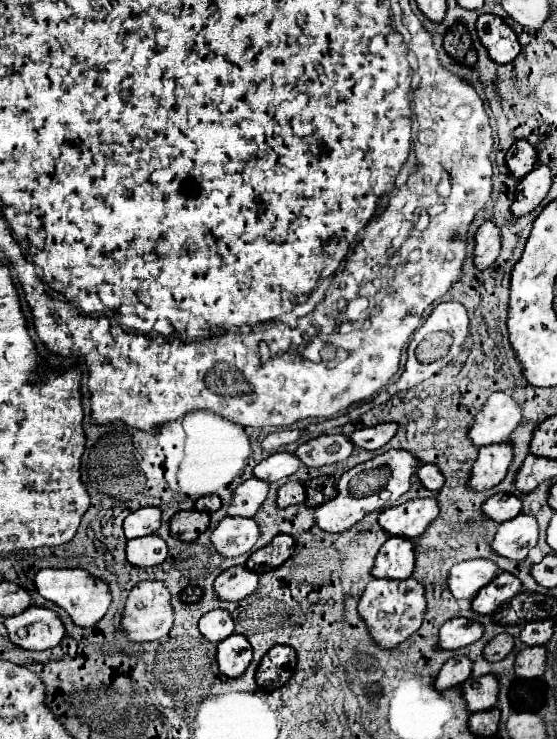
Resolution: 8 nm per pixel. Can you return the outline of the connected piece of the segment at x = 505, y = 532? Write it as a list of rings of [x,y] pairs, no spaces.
[[[519,513],[515,519],[503,521],[493,541],[493,549],[513,561],[521,561],[527,557],[529,549],[537,545],[539,525],[533,515]]]

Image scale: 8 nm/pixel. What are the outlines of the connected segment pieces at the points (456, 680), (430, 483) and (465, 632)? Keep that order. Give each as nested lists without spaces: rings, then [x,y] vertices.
[[[455,655],[439,671],[435,687],[437,689],[447,689],[447,687],[461,685],[471,677],[471,671],[473,671],[473,661],[467,655]]]
[[[425,463],[425,465],[421,465],[421,469],[419,469],[417,475],[419,475],[423,487],[427,487],[427,489],[431,489],[431,491],[441,489],[441,485],[445,483],[443,473],[441,473],[439,467],[433,465],[433,463]]]
[[[453,617],[439,631],[439,647],[443,649],[463,649],[481,639],[485,633],[483,625],[473,619]]]

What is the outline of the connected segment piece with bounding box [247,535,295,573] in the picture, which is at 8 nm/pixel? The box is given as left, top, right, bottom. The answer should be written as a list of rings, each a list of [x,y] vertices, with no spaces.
[[[277,535],[267,547],[255,551],[249,557],[247,567],[255,569],[257,573],[271,571],[271,569],[283,565],[291,557],[293,549],[295,549],[295,539],[293,537],[289,537],[289,535]]]

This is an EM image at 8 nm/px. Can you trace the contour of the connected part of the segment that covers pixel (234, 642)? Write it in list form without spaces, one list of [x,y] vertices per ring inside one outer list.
[[[233,633],[225,641],[217,643],[217,663],[219,671],[227,677],[239,677],[245,673],[253,659],[251,643],[245,635]]]

